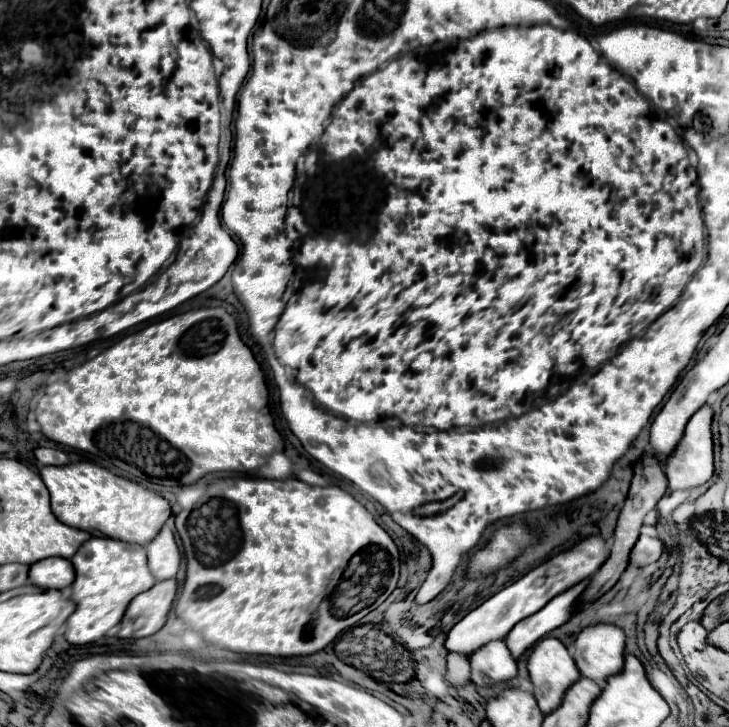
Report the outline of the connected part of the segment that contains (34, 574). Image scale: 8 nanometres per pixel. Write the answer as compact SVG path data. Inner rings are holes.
M43 559L31 565L29 579L43 589L65 589L75 579L75 569L69 559Z

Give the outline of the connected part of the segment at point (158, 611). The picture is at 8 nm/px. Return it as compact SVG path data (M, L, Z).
M177 579L155 583L149 591L137 595L121 621L119 637L139 639L155 635L167 621L173 599L177 593Z

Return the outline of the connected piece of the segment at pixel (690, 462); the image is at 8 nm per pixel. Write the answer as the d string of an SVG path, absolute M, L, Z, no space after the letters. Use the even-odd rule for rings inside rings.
M703 405L703 407L689 419L689 423L687 423L687 427L685 427L685 433L683 433L681 441L677 443L673 455L667 457L667 461L663 463L671 491L677 491L677 489L693 489L693 487L699 487L699 485L703 485L705 481L711 479L711 475L713 475L711 417L713 417L711 407L709 407L709 405Z

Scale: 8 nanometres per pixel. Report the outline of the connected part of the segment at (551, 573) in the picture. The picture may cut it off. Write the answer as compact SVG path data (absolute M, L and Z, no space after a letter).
M591 535L591 537L581 539L579 543L575 543L571 549L567 549L559 555L553 555L551 559L537 565L535 569L531 569L527 575L523 575L521 579L517 579L515 583L511 583L503 591L499 591L497 595L487 599L483 605L473 609L469 615L465 615L449 631L445 647L449 651L459 651L459 653L471 655L475 649L483 647L485 643L489 643L493 639L507 637L507 633L513 629L515 623L519 623L521 619L525 619L525 617L537 613L539 609L543 609L557 593L561 593L569 587L573 587L575 583L591 577L605 563L607 553L609 553L607 541L599 535Z

